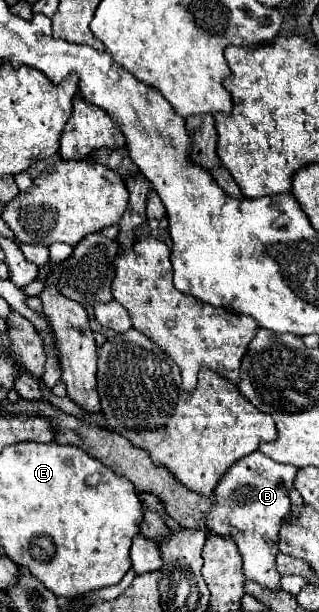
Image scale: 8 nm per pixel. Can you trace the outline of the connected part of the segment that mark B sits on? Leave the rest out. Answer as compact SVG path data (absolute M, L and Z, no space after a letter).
M252 452L246 458L238 460L226 474L220 484L214 488L214 504L206 514L206 526L210 532L220 536L234 536L238 550L244 558L244 574L250 582L266 586L268 590L280 590L280 574L276 570L278 554L278 530L280 522L290 512L288 490L294 484L298 468L290 464L274 462L262 452Z

